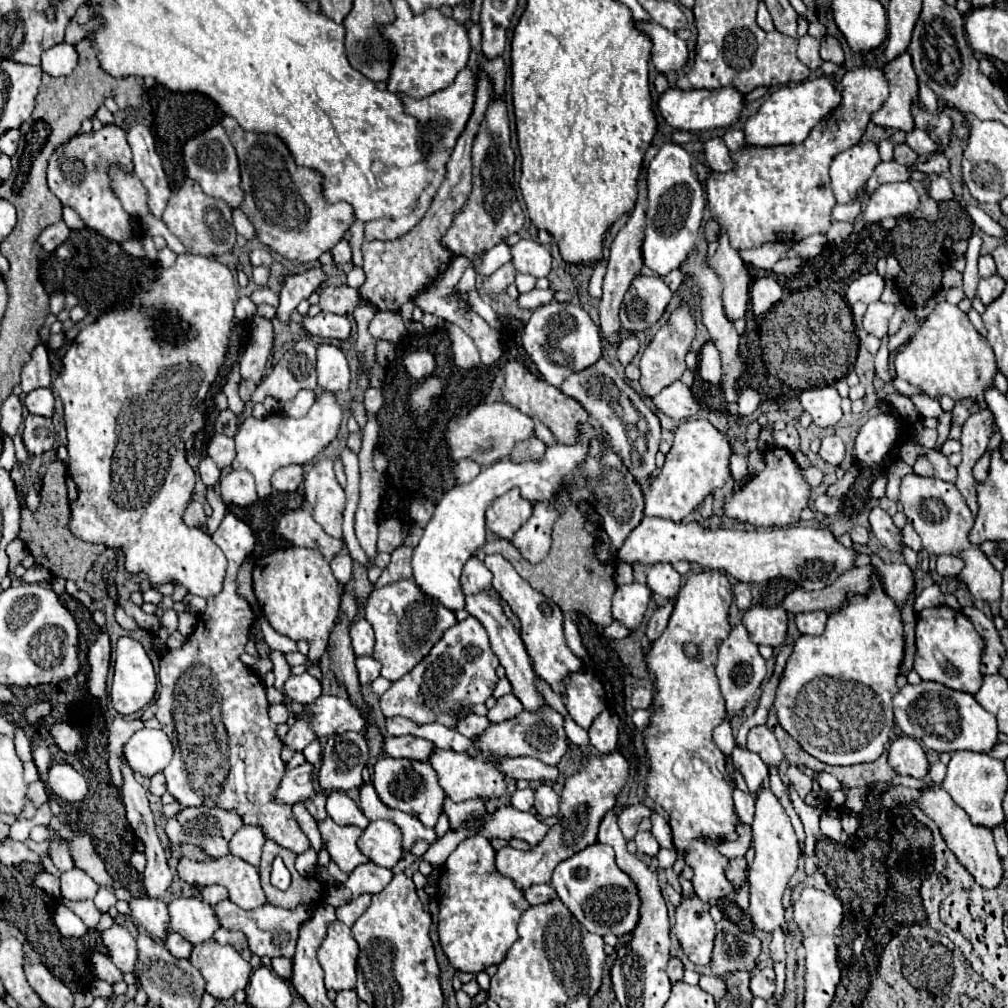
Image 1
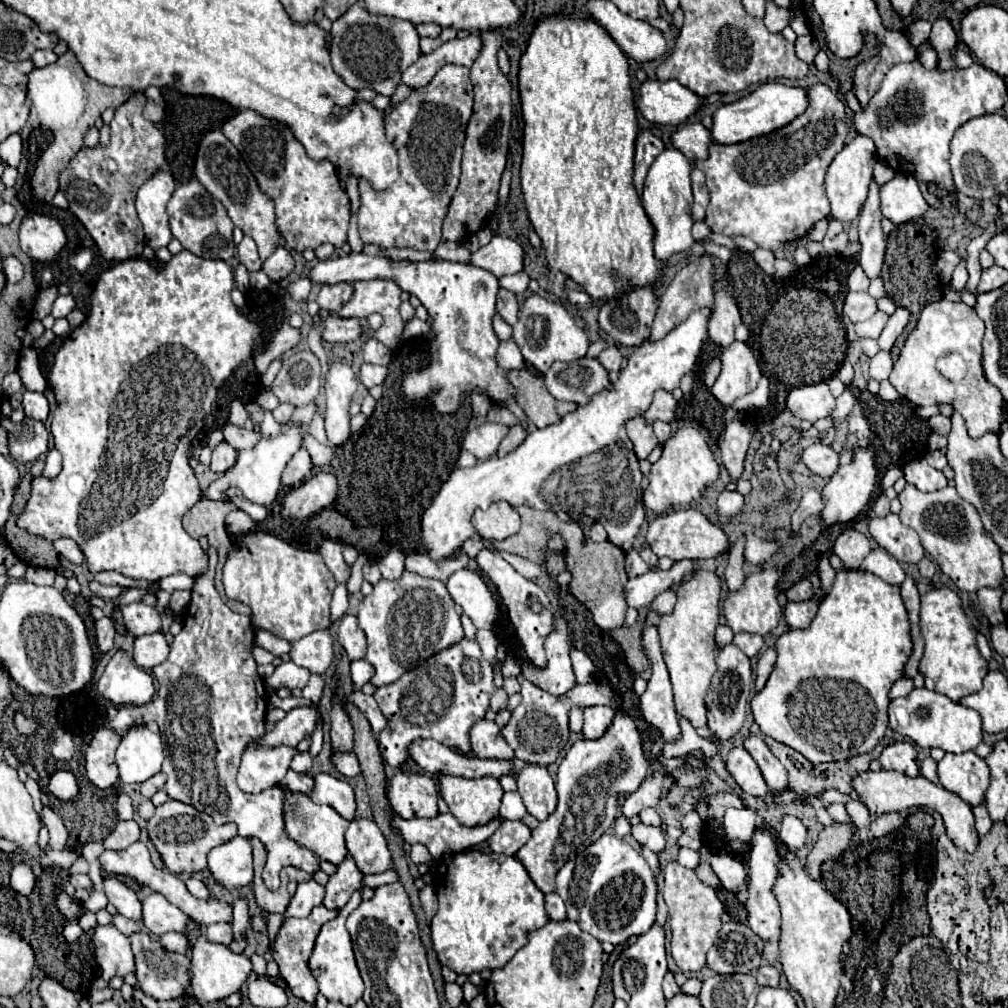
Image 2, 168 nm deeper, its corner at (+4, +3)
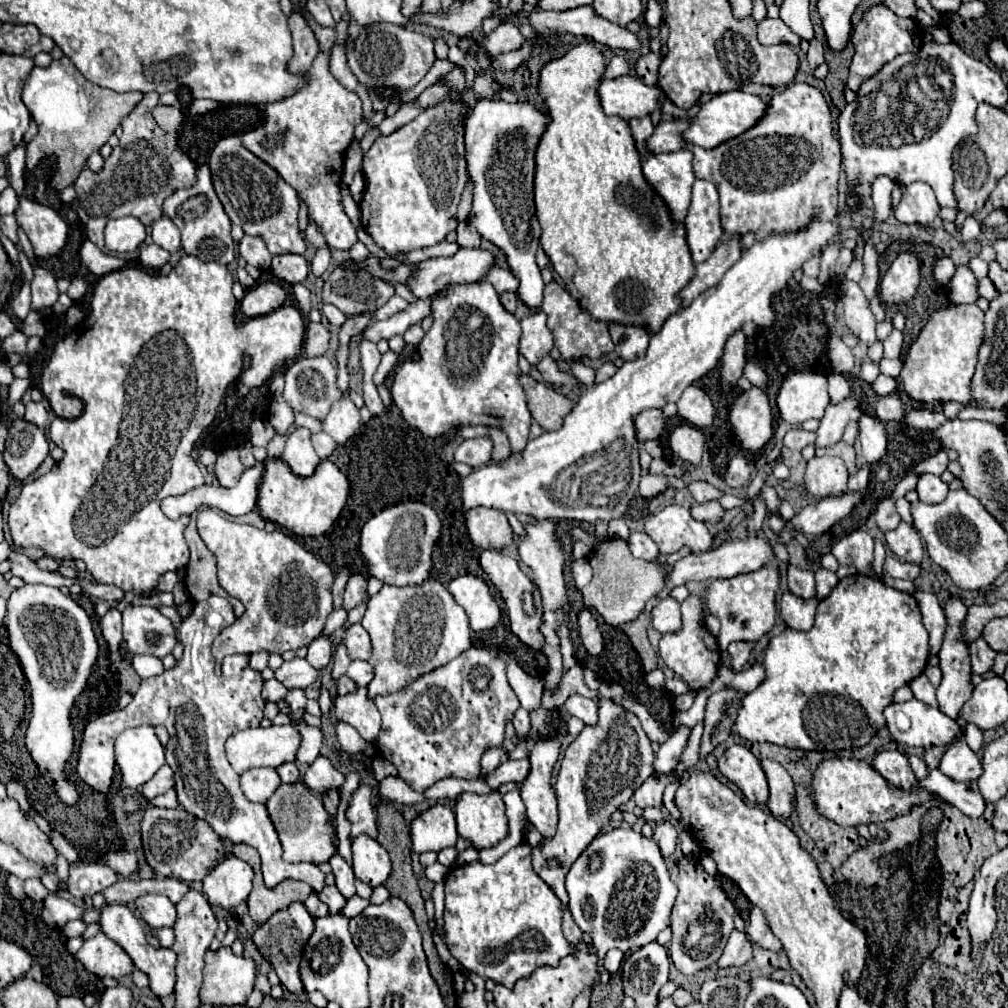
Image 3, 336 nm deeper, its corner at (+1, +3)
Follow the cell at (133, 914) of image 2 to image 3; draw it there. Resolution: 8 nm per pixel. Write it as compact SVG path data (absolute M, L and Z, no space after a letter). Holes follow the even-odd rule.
M81 864L73 866L69 872L69 892L75 898L83 896L93 896L101 892L107 886L113 886L117 882L117 874L101 864Z

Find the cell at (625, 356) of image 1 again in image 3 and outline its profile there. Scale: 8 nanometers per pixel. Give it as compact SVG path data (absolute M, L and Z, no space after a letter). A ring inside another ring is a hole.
M605 362L605 364L601 364L601 366L597 368L597 376L595 376L595 382L599 384L599 382L603 382L603 380L611 378L615 372L617 372L617 366L615 366L613 362Z

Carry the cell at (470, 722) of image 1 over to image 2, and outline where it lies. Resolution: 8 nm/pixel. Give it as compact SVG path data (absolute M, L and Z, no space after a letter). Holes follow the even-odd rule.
M480 720L474 724L470 730L470 740L472 740L472 752L480 758L488 760L512 760L514 750L506 742L506 738L500 734L500 728L494 722Z

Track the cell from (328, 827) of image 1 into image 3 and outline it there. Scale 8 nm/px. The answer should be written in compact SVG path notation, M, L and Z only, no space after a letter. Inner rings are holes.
M303 782L281 784L275 794L267 800L269 816L273 820L275 830L279 832L279 840L283 846L283 858L287 862L311 862L321 864L329 862L331 856L337 854L335 838L335 820L325 810L321 798L313 794Z

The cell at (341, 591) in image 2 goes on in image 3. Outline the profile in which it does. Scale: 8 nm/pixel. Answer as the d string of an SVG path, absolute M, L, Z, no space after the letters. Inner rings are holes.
M319 636L317 640L313 640L313 644L307 646L307 662L317 670L325 668L331 656L333 656L333 640L329 636Z

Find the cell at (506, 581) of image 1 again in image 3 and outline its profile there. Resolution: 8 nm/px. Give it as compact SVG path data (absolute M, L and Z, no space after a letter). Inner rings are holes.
M483 550L479 556L479 564L487 574L487 578L501 592L501 598L505 600L513 634L527 646L541 650L545 644L545 636L541 636L541 594L537 592L537 586L525 576L525 572L519 568L519 562L515 558L505 556L497 550Z

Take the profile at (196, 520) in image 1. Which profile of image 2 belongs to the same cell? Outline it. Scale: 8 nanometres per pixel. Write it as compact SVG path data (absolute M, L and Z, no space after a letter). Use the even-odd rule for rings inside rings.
M200 500L196 502L184 516L184 530L192 536L192 538L208 538L208 544L214 546L218 550L218 568L216 568L216 578L214 578L214 586L218 590L218 594L222 596L224 604L238 612L238 614L250 614L250 608L246 608L244 604L236 602L236 600L228 600L222 588L222 566L226 562L226 556L232 548L230 538L224 530L224 518L226 514L232 510L238 509L234 504L218 504L218 502L208 502L208 500Z

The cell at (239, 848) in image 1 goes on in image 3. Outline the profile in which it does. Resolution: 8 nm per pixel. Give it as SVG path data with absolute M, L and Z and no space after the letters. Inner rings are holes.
M227 856L203 878L203 892L211 904L221 908L235 908L247 900L251 892L253 868L237 856Z

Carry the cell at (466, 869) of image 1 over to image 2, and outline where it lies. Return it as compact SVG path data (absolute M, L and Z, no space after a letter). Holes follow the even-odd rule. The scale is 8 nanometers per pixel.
M478 850L444 856L436 864L432 886L438 894L438 912L430 924L434 950L440 964L452 968L456 974L502 968L528 942L528 932L542 928L550 920L544 908L544 894L536 888L524 864L516 856L482 854Z

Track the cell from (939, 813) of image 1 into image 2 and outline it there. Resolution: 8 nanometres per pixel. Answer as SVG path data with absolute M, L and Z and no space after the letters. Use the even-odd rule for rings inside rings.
M866 770L858 776L854 776L850 780L852 790L858 792L860 802L870 810L870 814L882 816L888 812L900 812L912 806L918 808L926 808L926 810L936 810L942 814L944 824L946 824L946 834L954 840L954 844L966 852L974 852L974 848L978 846L978 832L974 828L974 814L970 804L966 804L960 796L956 796L954 792L948 792L946 788L942 788L940 784L934 784L930 780L926 780L924 776L916 776L916 778L908 778L902 776L900 772L894 770Z

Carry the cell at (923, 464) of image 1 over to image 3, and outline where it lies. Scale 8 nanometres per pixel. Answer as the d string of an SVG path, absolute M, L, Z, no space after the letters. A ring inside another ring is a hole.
M919 474L915 490L919 494L919 500L927 502L927 504L943 502L947 492L949 492L947 484L939 476L935 476L935 474Z

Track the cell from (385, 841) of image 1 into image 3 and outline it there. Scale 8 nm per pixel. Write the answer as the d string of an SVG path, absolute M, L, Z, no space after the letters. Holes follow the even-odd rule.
M357 836L351 842L353 846L353 872L355 878L369 886L383 884L391 874L391 860L385 848L371 836Z

